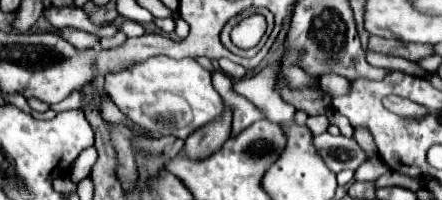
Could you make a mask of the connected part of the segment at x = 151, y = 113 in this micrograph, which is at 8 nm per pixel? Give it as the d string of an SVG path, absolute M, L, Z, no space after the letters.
M167 57L147 59L117 75L105 75L105 89L129 121L177 139L187 139L193 131L221 119L225 113L225 103L211 83L211 73L191 57L179 61Z

